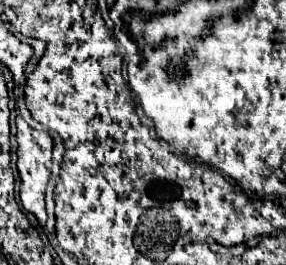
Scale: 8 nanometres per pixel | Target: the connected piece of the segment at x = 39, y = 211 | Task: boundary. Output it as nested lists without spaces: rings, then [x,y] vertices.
[[[20,115],[16,117],[16,125],[18,125],[18,173],[20,173],[20,201],[24,205],[26,211],[34,213],[34,217],[38,219],[38,223],[46,229],[48,215],[45,209],[45,193],[46,185],[50,181],[50,169],[52,169],[52,149],[54,149],[54,139],[50,137],[48,131],[38,131],[34,127],[30,127]]]

